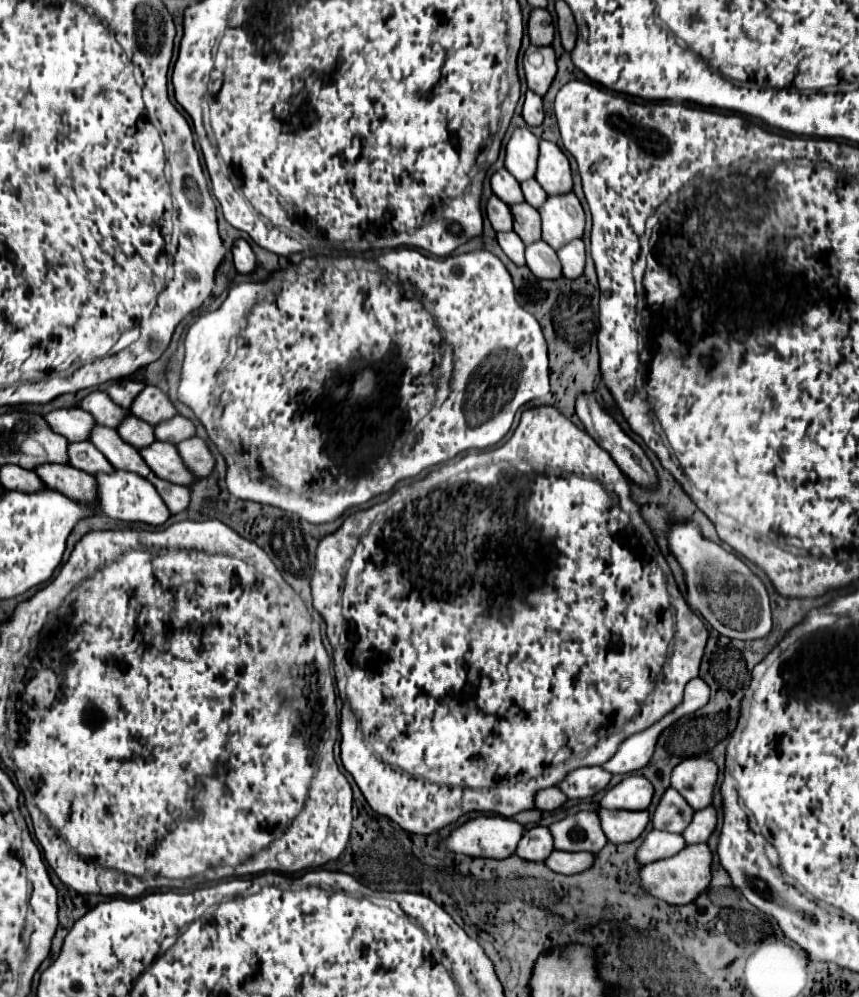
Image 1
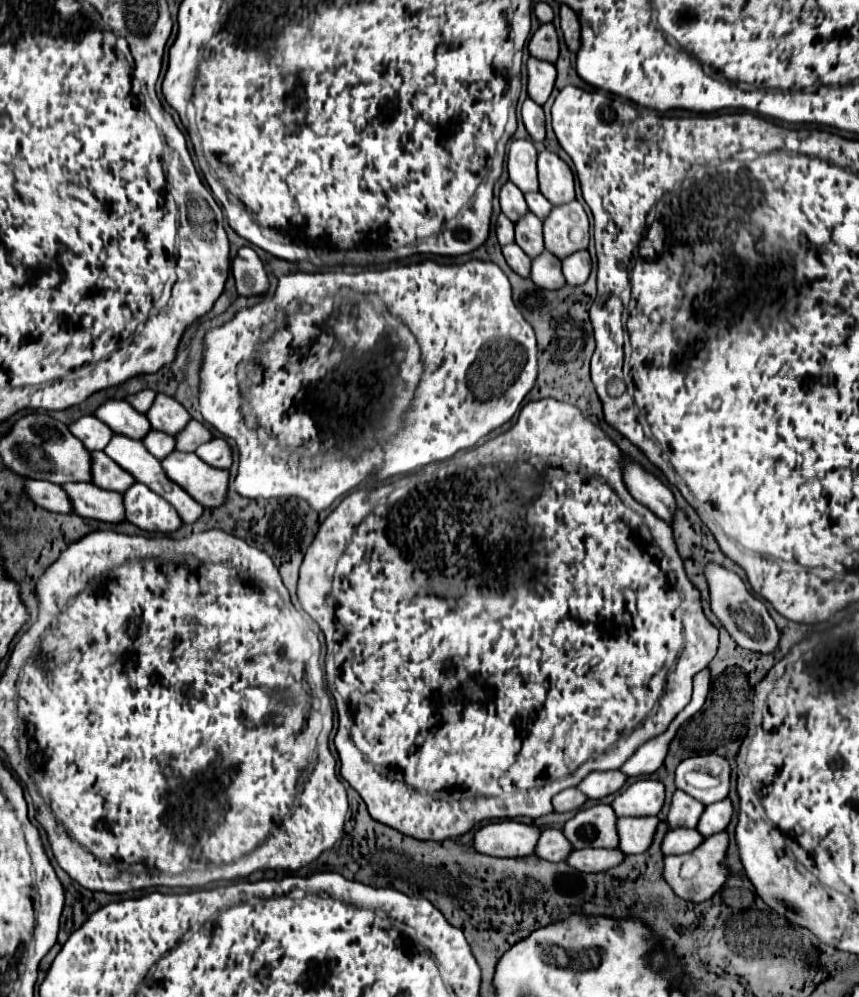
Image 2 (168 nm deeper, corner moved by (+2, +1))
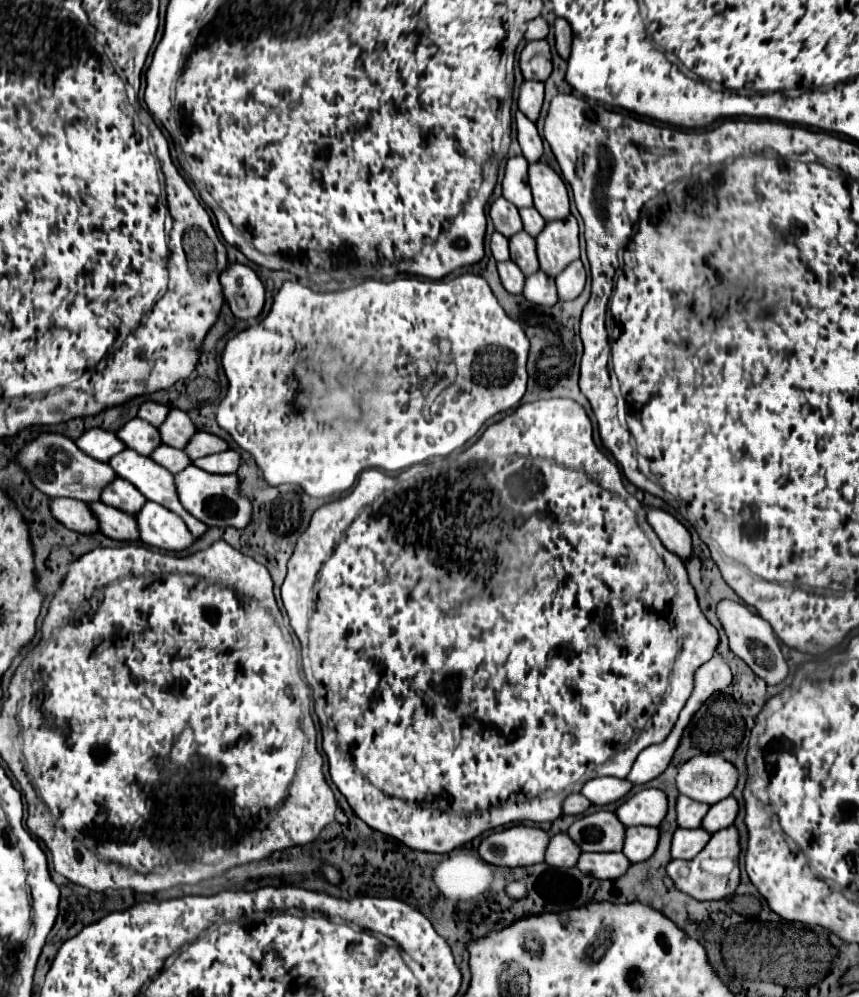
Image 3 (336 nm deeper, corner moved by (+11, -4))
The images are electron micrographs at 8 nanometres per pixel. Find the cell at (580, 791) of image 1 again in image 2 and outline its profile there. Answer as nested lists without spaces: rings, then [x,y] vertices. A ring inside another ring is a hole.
[[[609,770],[609,772],[591,772],[577,788],[593,800],[601,800],[601,798],[621,790],[625,780],[627,780],[627,776],[621,770],[617,770],[617,772],[613,772],[613,770]]]

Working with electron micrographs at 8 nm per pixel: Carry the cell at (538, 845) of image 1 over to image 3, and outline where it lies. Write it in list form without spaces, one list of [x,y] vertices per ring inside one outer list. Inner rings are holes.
[[[566,833],[552,835],[550,843],[546,847],[546,857],[544,861],[552,867],[574,867],[578,861],[580,849],[572,843],[572,839]]]

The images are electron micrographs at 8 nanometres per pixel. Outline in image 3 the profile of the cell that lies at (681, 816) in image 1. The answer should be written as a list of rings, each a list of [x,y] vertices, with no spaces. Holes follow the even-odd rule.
[[[678,795],[678,799],[676,799],[676,823],[678,823],[678,827],[682,827],[682,829],[700,827],[708,809],[710,809],[710,805],[706,805],[706,803],[692,801],[686,795]]]

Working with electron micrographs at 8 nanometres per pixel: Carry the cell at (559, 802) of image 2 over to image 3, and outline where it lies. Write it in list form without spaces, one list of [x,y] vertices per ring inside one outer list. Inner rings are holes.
[[[576,793],[576,795],[568,795],[568,797],[564,799],[564,803],[562,803],[562,813],[564,813],[564,815],[582,815],[588,807],[590,807],[590,801],[588,801],[584,795]]]

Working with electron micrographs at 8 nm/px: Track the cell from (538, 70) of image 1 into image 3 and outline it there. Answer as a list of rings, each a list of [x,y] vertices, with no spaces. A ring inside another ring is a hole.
[[[524,81],[520,85],[520,95],[518,95],[518,109],[530,119],[536,121],[540,107],[544,101],[544,83],[542,81]]]

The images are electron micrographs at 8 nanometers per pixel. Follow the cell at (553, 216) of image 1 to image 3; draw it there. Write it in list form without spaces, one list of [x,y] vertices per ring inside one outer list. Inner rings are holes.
[[[570,215],[560,221],[548,221],[536,237],[536,247],[540,269],[550,277],[556,277],[568,263],[580,257],[576,217]]]

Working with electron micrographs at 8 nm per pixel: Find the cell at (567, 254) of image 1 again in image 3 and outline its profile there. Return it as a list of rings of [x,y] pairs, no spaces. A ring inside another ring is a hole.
[[[576,259],[572,265],[568,265],[560,275],[556,275],[556,287],[560,301],[576,299],[586,283],[586,271],[580,259]]]

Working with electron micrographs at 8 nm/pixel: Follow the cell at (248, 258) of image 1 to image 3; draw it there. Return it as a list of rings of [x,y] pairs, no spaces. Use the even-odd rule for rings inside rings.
[[[230,263],[220,275],[220,283],[224,299],[236,317],[250,319],[260,315],[264,307],[264,285],[248,265]]]

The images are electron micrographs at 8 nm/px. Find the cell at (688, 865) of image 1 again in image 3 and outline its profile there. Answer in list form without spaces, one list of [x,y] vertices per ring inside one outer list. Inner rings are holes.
[[[736,827],[720,829],[710,837],[706,847],[694,859],[690,859],[690,861],[670,861],[666,865],[666,873],[674,881],[674,887],[678,891],[684,891],[686,895],[690,895],[698,901],[724,899],[728,895],[734,895],[734,891],[738,887],[738,869],[734,869],[738,863],[738,853],[740,853],[740,845],[738,845]]]

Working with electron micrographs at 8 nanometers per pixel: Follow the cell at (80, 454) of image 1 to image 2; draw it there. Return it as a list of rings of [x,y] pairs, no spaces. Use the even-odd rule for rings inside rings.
[[[93,452],[93,484],[97,484],[103,490],[123,494],[135,484],[135,478],[121,466],[117,466],[107,454]]]

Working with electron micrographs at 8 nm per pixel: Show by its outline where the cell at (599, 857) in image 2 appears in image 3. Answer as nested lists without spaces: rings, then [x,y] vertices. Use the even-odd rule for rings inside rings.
[[[582,853],[576,867],[596,879],[616,879],[624,875],[630,861],[622,853]]]

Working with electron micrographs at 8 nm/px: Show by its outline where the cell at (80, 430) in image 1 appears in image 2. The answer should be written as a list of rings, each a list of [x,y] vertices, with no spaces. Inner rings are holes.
[[[83,416],[77,422],[69,426],[73,430],[73,436],[77,436],[91,452],[93,450],[105,450],[109,440],[113,438],[113,430],[105,426],[99,418],[95,416]]]

